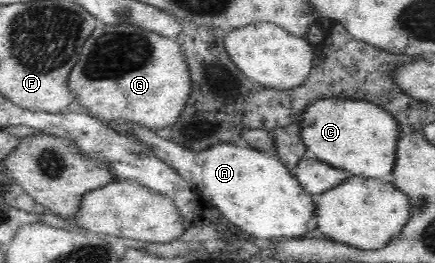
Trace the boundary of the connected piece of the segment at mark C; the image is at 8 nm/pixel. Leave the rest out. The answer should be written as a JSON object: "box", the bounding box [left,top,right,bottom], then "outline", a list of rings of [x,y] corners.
{"box":[300,97,402,180],"outline":[[[340,97],[316,100],[306,108],[300,124],[306,148],[322,162],[345,170],[349,177],[383,180],[389,179],[386,176],[392,177],[402,128],[396,117],[384,107],[366,101],[342,100]]]}

